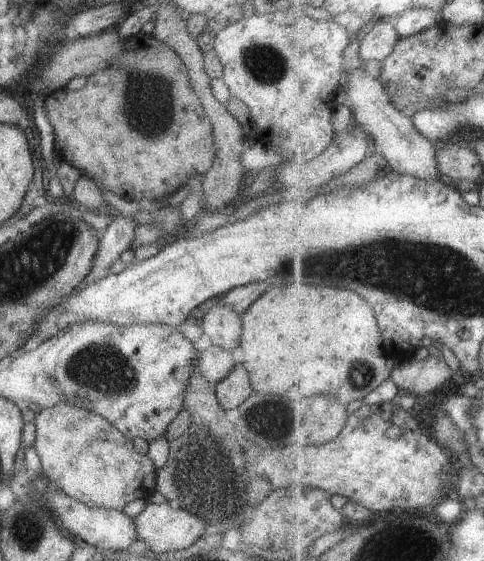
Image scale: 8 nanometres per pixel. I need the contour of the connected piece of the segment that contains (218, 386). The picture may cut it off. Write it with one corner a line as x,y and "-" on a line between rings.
241,363
235,364
233,370
213,386
215,396
224,409
238,407
254,392
248,379
248,374

